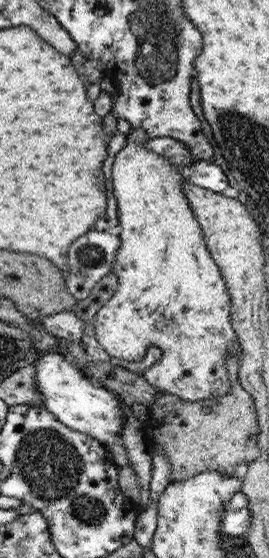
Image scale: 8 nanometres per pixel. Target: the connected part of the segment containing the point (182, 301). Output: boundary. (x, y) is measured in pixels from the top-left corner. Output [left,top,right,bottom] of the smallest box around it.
[93,128,243,402]

